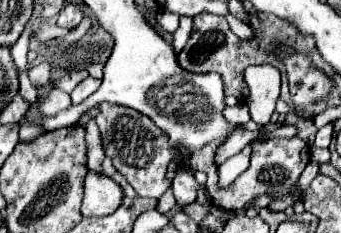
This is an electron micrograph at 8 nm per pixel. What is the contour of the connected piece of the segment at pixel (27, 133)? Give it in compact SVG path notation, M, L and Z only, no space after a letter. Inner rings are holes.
M25 122L25 124L21 124L21 130L19 130L21 142L29 142L29 140L37 138L39 134L43 134L43 130L41 130L35 122Z

